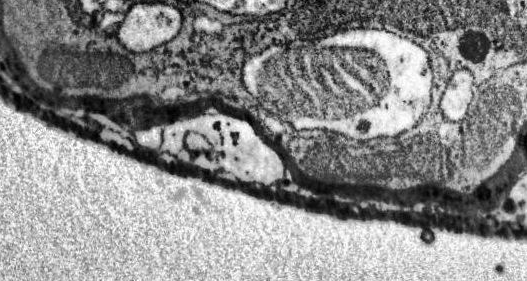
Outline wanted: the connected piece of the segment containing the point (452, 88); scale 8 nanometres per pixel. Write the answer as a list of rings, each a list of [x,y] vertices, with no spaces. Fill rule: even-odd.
[[[456,70],[452,74],[440,100],[440,110],[448,120],[460,122],[466,118],[468,106],[472,102],[472,88],[474,76],[468,70]]]

